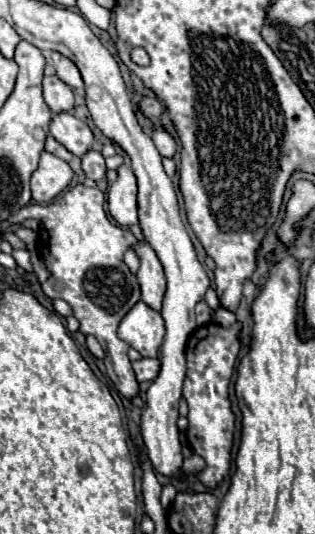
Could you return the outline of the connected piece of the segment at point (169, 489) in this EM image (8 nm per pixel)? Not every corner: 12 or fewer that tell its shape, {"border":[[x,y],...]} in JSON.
{"border":[[163,484],[161,504],[167,510],[177,494],[175,484]]}

